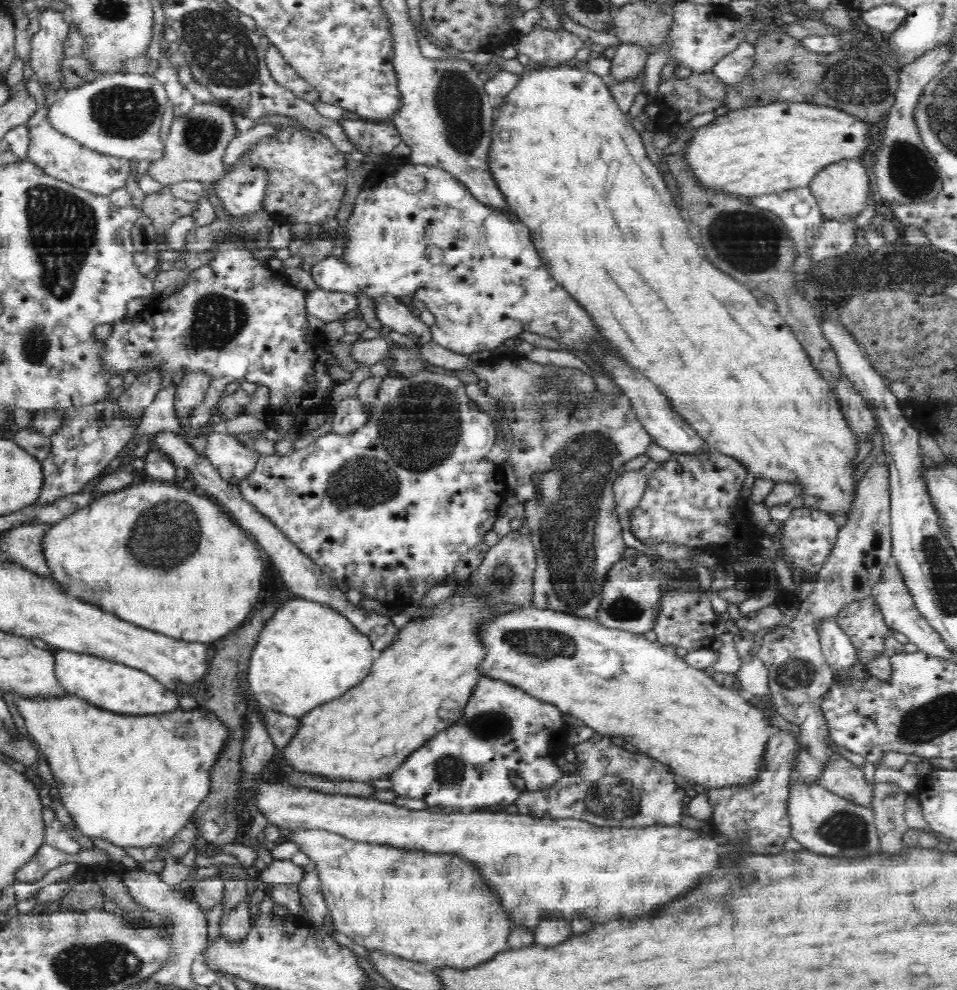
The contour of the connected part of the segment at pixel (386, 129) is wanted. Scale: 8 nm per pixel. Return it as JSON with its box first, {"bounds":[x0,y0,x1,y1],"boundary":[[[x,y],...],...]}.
{"bounds":[341,119,401,154],"boundary":[[[366,119],[341,120],[346,139],[354,143],[357,154],[387,154],[396,148],[401,134],[387,123],[366,122]]]}

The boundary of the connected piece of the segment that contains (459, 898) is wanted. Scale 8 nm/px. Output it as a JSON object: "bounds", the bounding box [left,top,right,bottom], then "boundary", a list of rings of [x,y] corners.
{"bounds":[284,829,513,966],"boundary":[[[294,829],[288,830],[284,835],[286,840],[297,844],[300,852],[307,854],[315,865],[333,926],[352,938],[354,943],[367,949],[368,952],[378,949],[378,951],[392,953],[426,966],[474,966],[474,962],[482,962],[482,958],[490,958],[490,954],[498,954],[498,950],[506,948],[506,940],[513,928],[508,921],[508,915],[506,915],[502,903],[498,901],[495,892],[489,888],[489,883],[483,878],[480,869],[465,858],[458,857],[458,854],[416,852],[416,849],[402,849],[402,847],[394,847],[386,845],[386,843],[356,842],[344,835],[322,829]]]}

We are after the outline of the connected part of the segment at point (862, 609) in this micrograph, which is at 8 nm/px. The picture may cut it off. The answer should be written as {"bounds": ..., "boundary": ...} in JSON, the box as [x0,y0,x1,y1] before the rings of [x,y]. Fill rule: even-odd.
{"bounds":[837,597,890,665],"boundary":[[[864,597],[842,606],[837,614],[837,624],[847,634],[851,644],[858,648],[859,662],[863,665],[878,654],[888,653],[885,641],[890,635],[890,627],[884,621],[874,597]]]}

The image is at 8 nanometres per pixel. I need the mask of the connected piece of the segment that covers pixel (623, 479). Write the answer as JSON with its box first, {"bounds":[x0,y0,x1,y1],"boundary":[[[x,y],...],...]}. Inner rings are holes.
{"bounds":[612,469,648,513],"boundary":[[[642,469],[630,470],[619,475],[612,488],[614,499],[618,501],[618,508],[625,513],[636,509],[647,482],[648,479],[644,477]]]}

